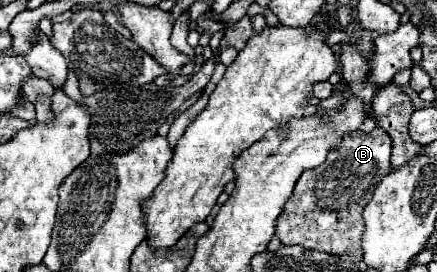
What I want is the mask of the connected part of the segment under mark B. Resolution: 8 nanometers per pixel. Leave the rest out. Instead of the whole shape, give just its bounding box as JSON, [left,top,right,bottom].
[275,128,391,256]

